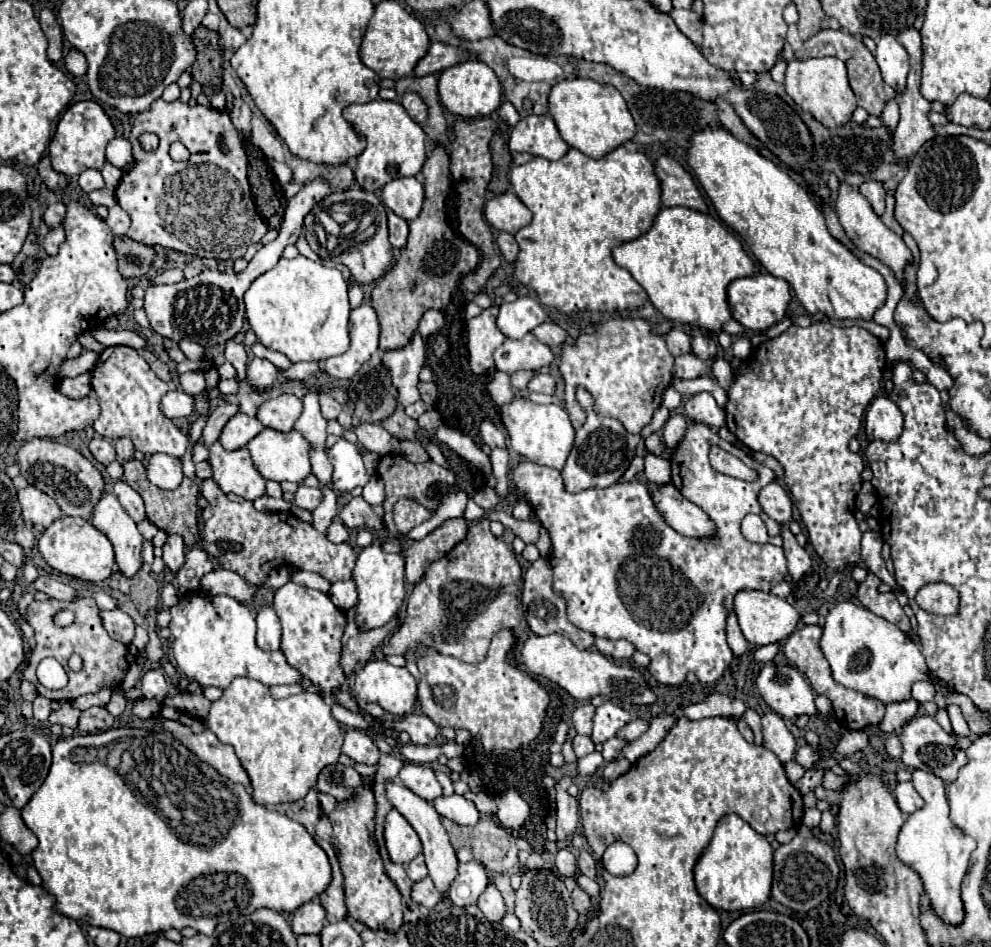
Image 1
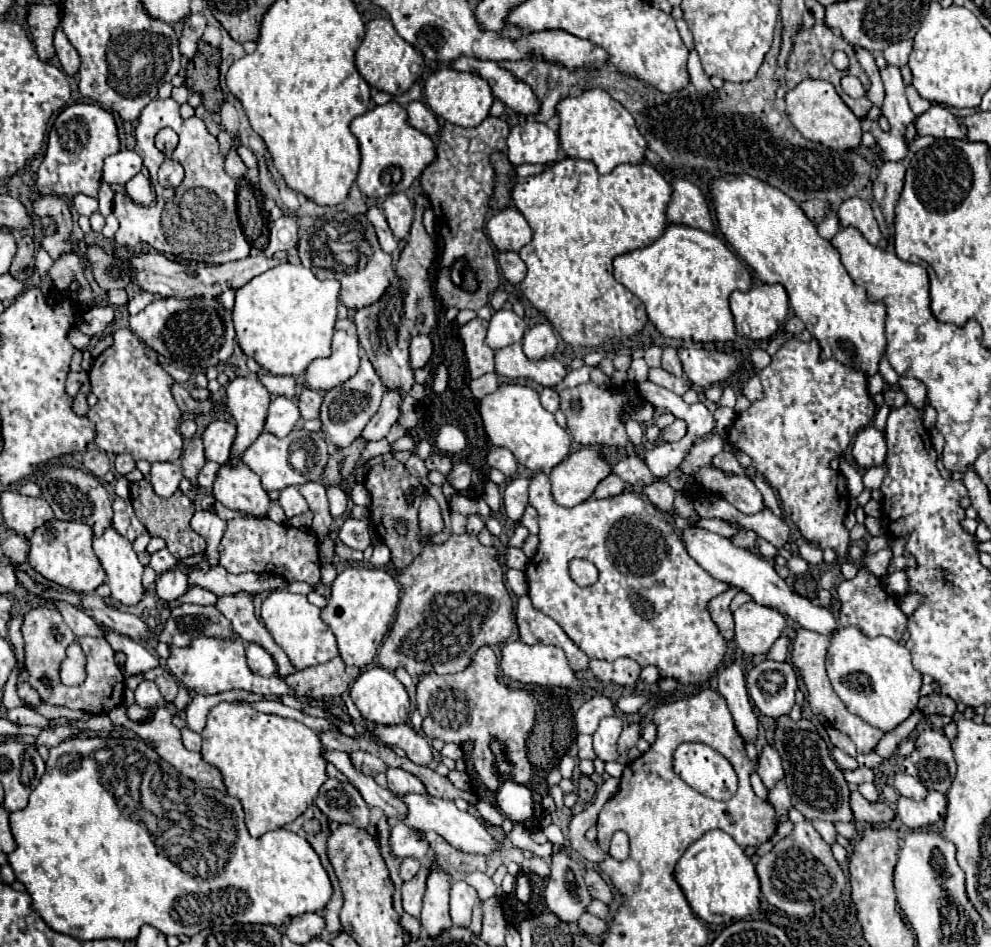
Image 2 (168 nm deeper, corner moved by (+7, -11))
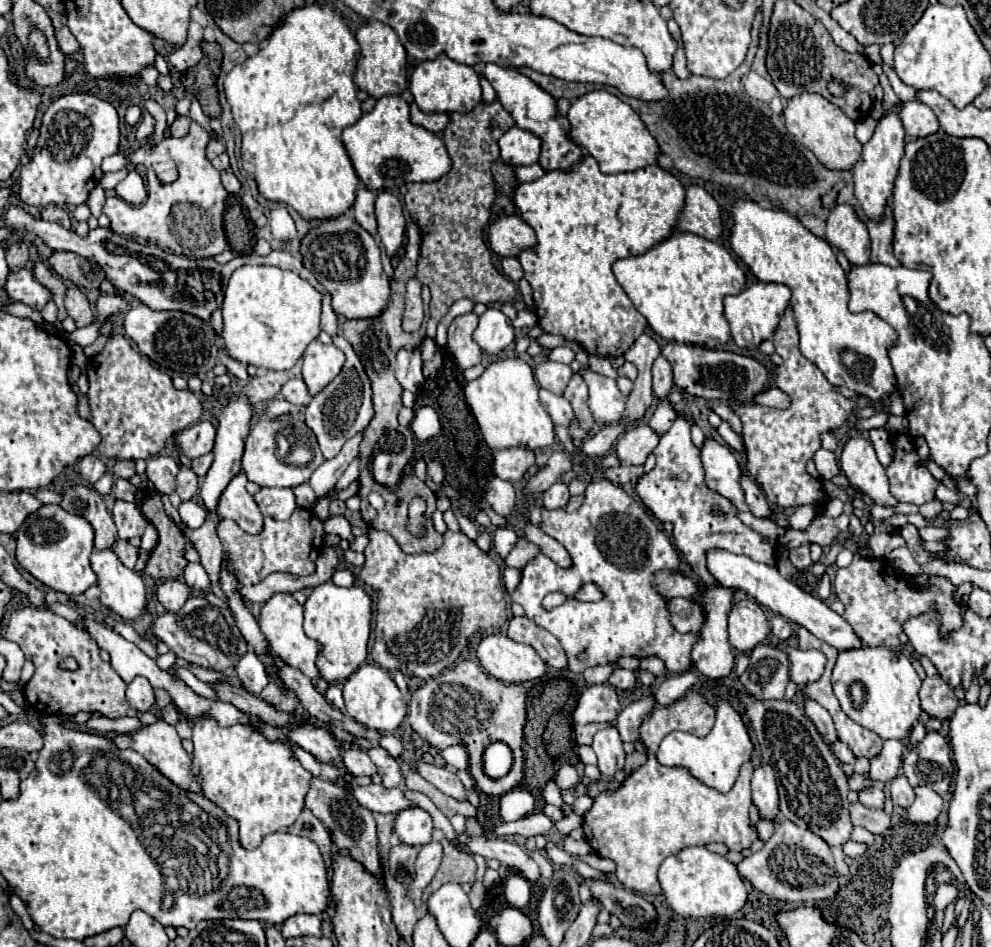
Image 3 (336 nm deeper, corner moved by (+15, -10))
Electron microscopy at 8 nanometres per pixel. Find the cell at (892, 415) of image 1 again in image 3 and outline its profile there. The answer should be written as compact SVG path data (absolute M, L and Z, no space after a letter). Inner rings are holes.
M855 437L847 441L841 455L841 469L847 475L849 483L859 487L877 505L897 505L897 499L889 493L885 467L879 463L869 439Z

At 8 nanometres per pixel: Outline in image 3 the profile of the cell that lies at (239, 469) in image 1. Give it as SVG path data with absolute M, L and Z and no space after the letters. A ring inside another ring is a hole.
M245 473L233 477L233 481L225 487L225 493L219 497L217 513L223 519L233 519L243 531L255 535L263 529L263 515L255 499L247 493L247 483Z

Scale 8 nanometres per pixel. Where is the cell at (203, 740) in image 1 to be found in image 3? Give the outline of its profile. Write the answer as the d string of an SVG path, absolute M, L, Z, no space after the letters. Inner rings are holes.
M157 719L153 725L141 727L133 735L115 735L113 741L115 741L115 745L119 749L127 749L129 747L129 749L141 753L151 765L155 765L167 779L171 779L181 789L187 789L187 791L193 791L193 793L201 793L201 785L191 775L191 755L187 755L187 751L183 749L175 727L165 723L163 719Z

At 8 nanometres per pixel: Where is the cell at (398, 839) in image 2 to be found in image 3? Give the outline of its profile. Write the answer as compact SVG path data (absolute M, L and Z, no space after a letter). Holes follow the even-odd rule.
M421 807L405 809L397 815L393 831L405 845L427 845L431 841L433 821Z

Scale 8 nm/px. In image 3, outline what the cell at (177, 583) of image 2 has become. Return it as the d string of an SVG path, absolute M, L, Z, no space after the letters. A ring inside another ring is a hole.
M167 579L157 589L157 599L167 611L179 611L181 605L189 599L189 587L181 579Z

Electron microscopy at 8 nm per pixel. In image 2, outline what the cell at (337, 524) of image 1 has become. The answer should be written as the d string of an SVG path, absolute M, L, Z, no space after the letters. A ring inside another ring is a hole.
M337 540L337 546L335 546L335 552L343 558L343 560L363 560L363 552L359 552L359 550L353 550L353 548L349 548L349 546L345 546L341 540Z

